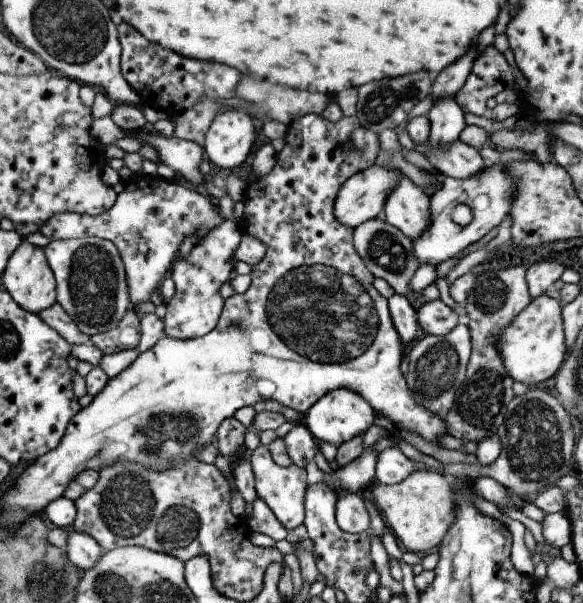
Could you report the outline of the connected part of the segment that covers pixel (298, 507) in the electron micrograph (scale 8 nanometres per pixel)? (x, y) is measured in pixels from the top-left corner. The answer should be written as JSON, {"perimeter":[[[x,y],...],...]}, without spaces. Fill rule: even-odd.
{"perimeter":[[[259,445],[254,451],[250,452],[250,459],[257,496],[267,503],[277,520],[287,530],[293,530],[293,528],[304,524],[304,494],[308,485],[305,469],[299,468],[293,463],[288,467],[275,464],[268,445]]]}

